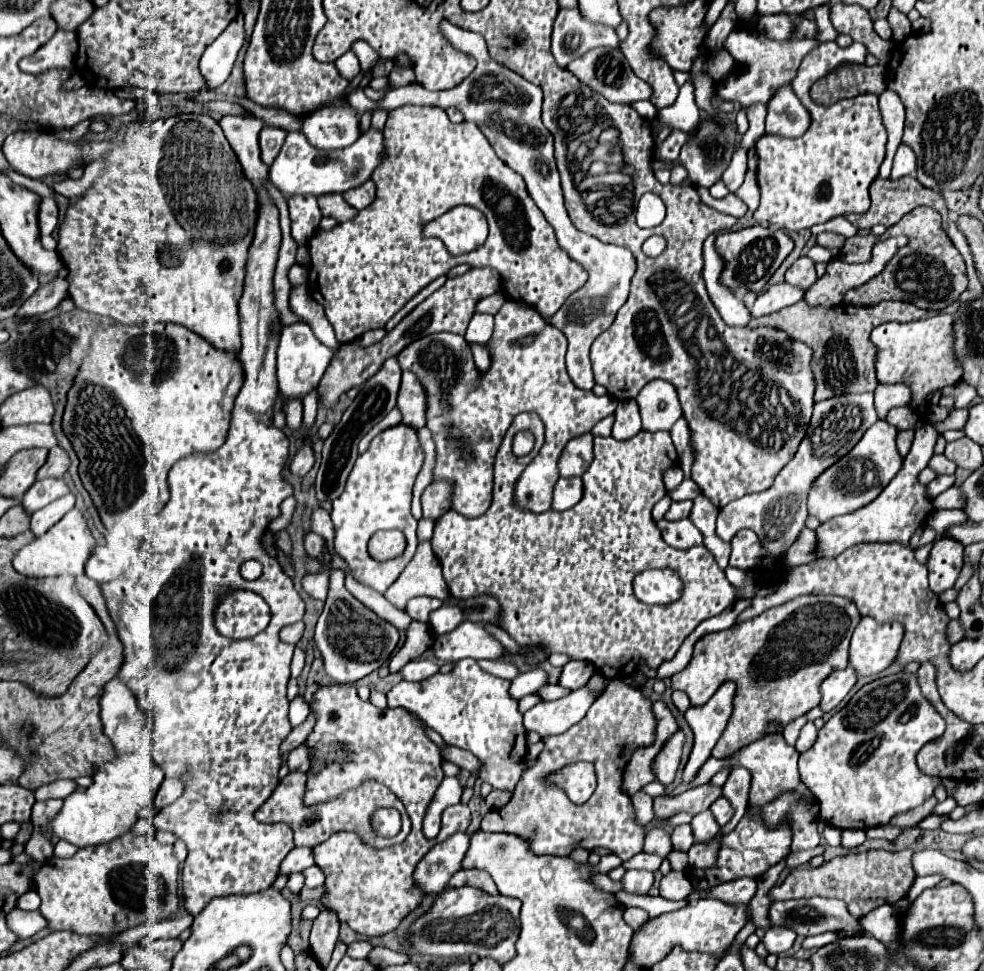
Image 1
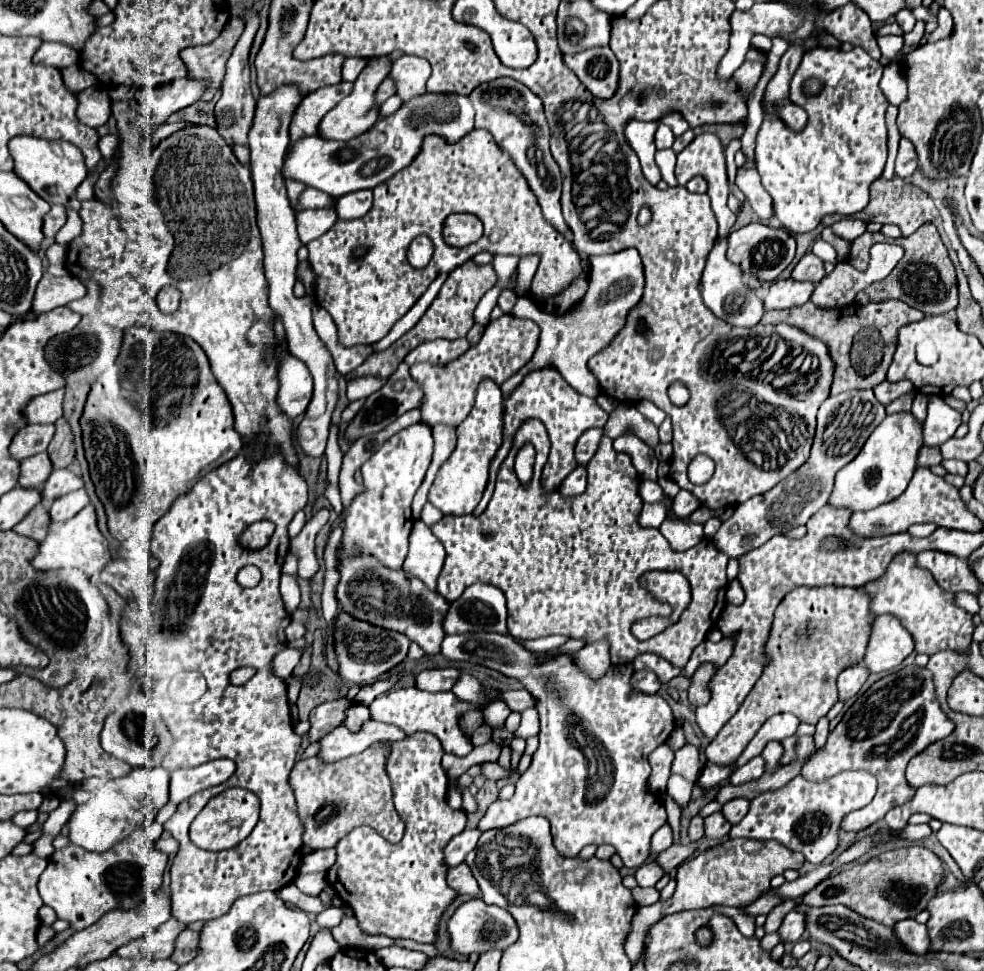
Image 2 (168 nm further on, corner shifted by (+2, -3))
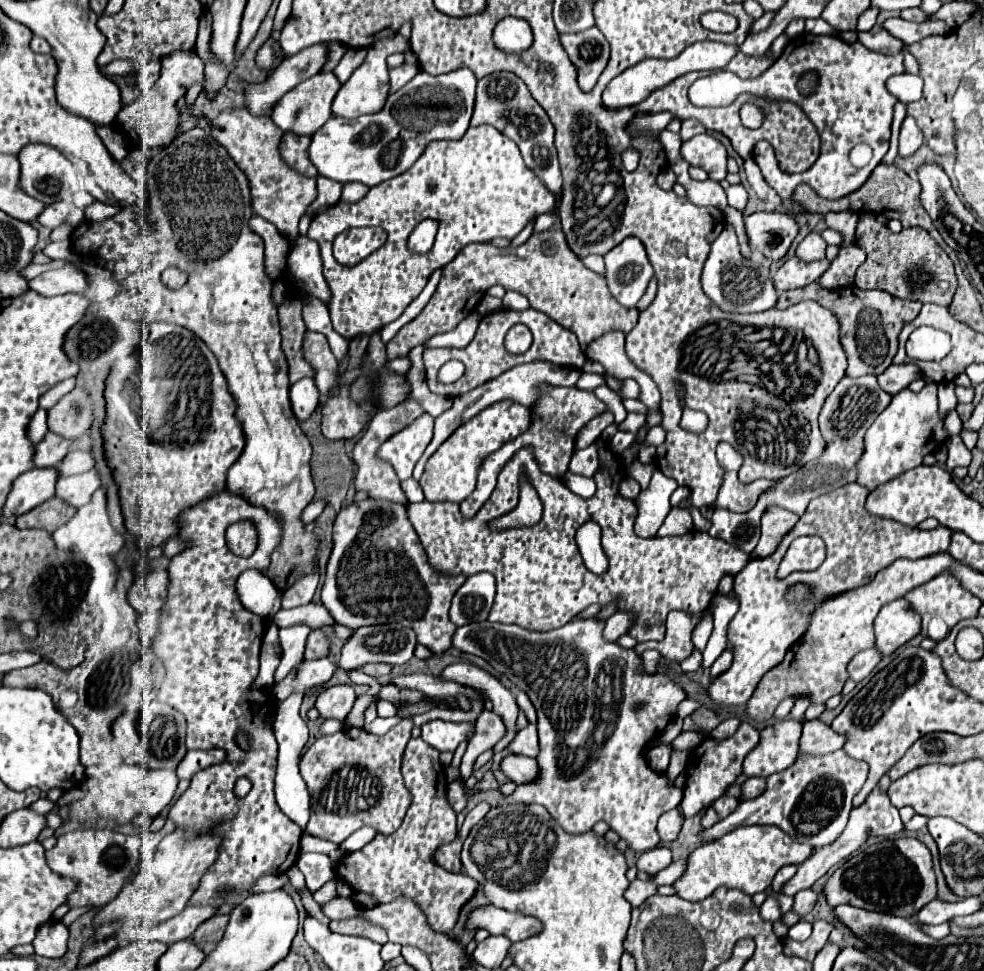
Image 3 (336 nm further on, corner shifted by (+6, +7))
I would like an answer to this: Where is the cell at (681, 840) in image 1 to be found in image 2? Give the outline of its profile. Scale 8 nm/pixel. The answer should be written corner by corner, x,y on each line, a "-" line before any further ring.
695,816
689,824
689,838
691,840
701,840
705,834
705,826
703,826
703,816

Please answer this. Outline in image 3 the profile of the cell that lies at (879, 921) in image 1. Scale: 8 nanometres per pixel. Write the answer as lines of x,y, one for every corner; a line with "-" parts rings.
919,924
919,926
921,926
921,930
923,930
927,936
937,938
937,940
949,934
949,924
939,924
939,926
927,926
927,924

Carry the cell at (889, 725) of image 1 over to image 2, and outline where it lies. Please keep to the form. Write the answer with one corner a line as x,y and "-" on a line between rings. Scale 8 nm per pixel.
905,666
899,672
887,674
857,698
857,702
843,714
843,720
835,726
835,730
831,730
825,750
815,754
801,774
803,778
821,782
845,770
869,770
879,782
877,794
869,806
847,814
841,826
849,832
861,832
883,820
889,808
911,798
913,788
905,782
907,762
929,744
949,736
953,730
955,724
939,706
931,672
919,666

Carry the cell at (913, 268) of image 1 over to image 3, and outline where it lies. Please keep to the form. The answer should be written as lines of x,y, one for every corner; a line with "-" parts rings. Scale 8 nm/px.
863,212
857,222
857,234
855,234
855,244
865,250
867,260
859,266
855,274
855,286
861,290
871,290
871,288
881,288
887,290
889,294
905,300
919,300
919,302
933,302
939,306
949,306
957,288
957,276
953,270
953,262
949,256
939,248
939,244
929,236
927,230
923,228
903,228
899,234
893,234
887,226
879,224
875,214

